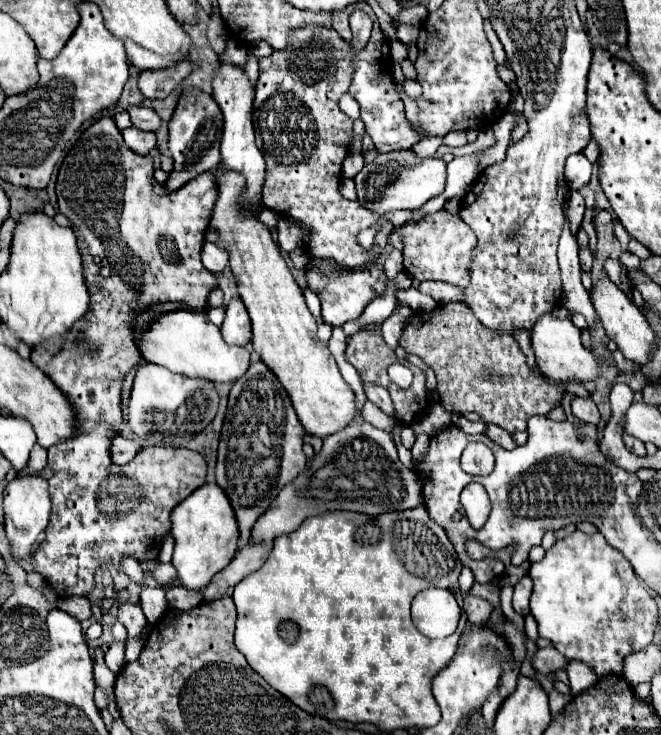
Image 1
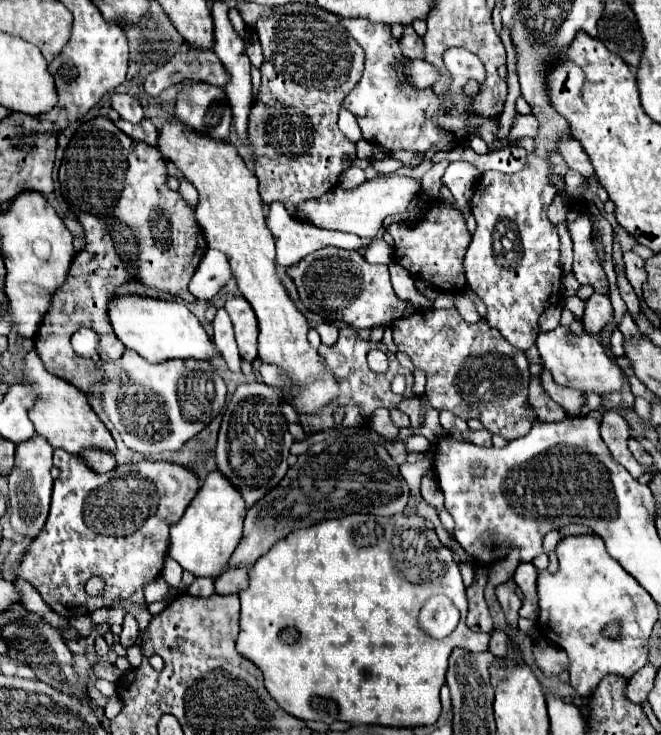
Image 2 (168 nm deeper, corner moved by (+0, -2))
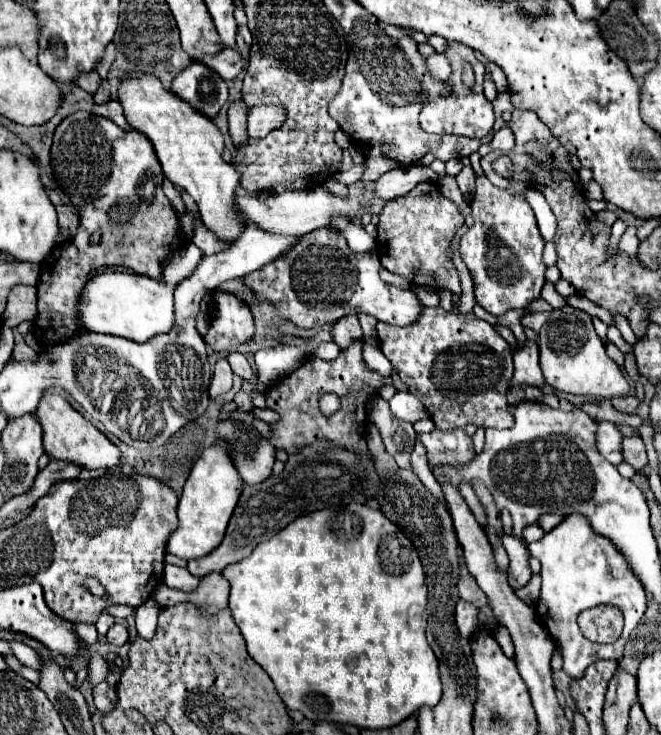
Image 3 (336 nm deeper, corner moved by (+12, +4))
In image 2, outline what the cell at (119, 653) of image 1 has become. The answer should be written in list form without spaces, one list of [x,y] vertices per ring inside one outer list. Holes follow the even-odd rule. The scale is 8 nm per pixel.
[[[126,614],[126,618],[124,618],[124,628],[122,628],[122,634],[120,634],[120,644],[122,644],[124,648],[132,646],[132,644],[138,640],[138,634],[140,634],[140,630],[138,630],[136,618],[134,618],[132,614]]]

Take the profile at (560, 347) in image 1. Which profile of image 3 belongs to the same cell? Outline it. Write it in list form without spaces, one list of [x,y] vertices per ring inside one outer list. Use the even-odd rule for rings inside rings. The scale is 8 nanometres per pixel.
[[[562,306],[558,310],[552,310],[538,334],[538,346],[540,346],[540,366],[544,378],[556,390],[574,396],[590,396],[602,400],[612,400],[630,394],[630,386],[622,370],[616,366],[614,360],[606,356],[604,344],[598,338],[592,326],[592,318],[586,312],[576,310],[572,306]]]

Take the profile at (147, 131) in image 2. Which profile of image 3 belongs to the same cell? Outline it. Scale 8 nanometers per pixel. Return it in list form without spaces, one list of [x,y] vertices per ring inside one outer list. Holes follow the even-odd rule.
[[[110,100],[106,104],[100,104],[100,106],[94,106],[94,114],[98,116],[104,116],[108,120],[112,120],[114,124],[118,124],[120,128],[130,128],[126,118],[124,118],[124,112],[122,112],[122,106],[118,100]]]

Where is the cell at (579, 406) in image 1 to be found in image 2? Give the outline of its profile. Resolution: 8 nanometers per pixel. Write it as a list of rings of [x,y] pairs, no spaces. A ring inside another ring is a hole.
[[[546,370],[542,372],[540,376],[540,382],[546,390],[546,394],[558,402],[560,406],[564,406],[564,410],[570,414],[570,416],[580,416],[582,414],[582,408],[584,408],[584,392],[576,390],[576,388],[564,388],[556,382],[552,382],[552,376],[546,374]]]

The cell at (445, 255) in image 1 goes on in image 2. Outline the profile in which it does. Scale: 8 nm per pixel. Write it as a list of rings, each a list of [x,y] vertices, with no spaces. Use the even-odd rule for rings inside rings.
[[[432,202],[416,226],[390,224],[386,230],[394,238],[394,260],[412,276],[420,276],[432,282],[442,292],[460,292],[466,286],[462,262],[472,236],[458,210]]]

